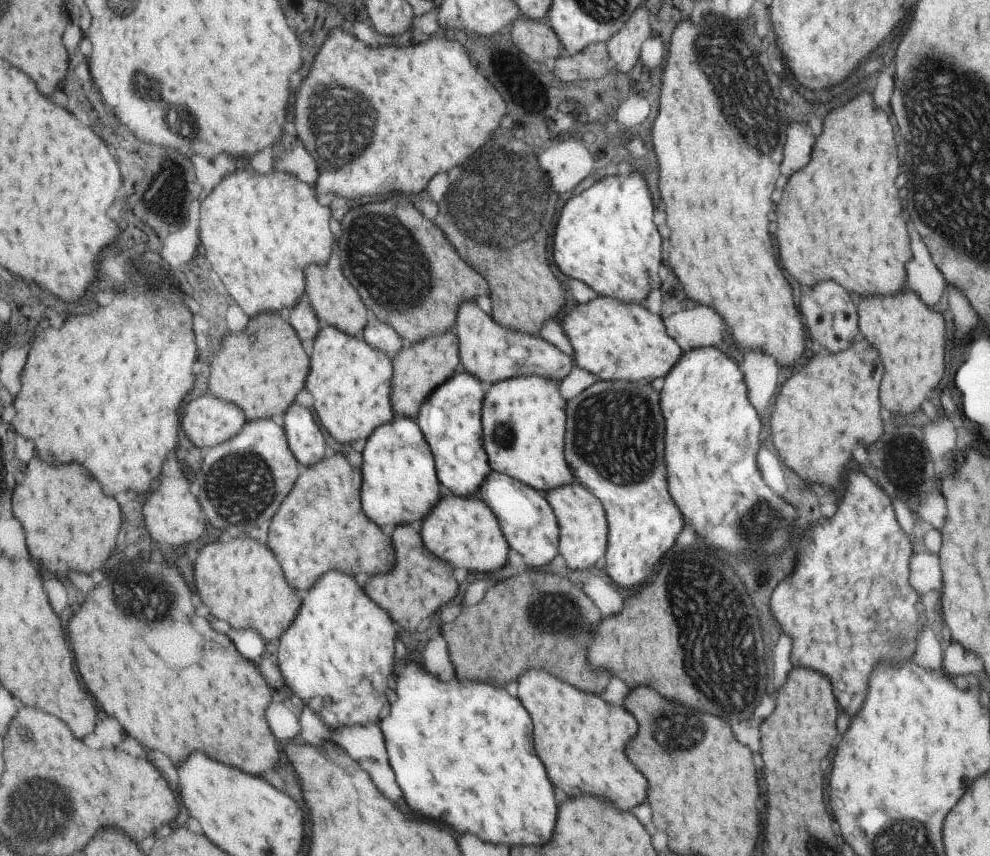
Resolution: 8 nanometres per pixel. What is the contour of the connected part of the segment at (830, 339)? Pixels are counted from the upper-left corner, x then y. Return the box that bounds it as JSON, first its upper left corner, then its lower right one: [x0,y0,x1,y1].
[799,281,859,355]

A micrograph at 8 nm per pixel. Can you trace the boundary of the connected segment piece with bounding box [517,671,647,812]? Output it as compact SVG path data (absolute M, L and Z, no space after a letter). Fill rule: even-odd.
M545 671L525 672L525 676L517 680L517 698L527 710L533 724L535 754L545 766L547 778L555 788L563 790L567 796L583 796L571 792L587 792L591 796L599 796L623 812L643 802L647 780L627 762L623 754L624 746L629 740L633 740L639 731L639 724L630 713L621 707L606 703L597 695L581 692L580 689L573 688Z

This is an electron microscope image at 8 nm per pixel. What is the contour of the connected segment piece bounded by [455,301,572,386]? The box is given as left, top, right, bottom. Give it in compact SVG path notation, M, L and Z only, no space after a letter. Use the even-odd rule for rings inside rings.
M475 301L465 302L456 320L455 333L460 340L461 367L491 386L502 380L536 376L548 381L562 381L572 367L572 358L559 352L541 337L534 337L503 328L492 315L487 316Z

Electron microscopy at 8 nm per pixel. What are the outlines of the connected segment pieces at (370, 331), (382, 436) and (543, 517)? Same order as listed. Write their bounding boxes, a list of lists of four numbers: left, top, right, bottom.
[[362,311,404,359],[362,417,446,532],[479,471,559,568]]

